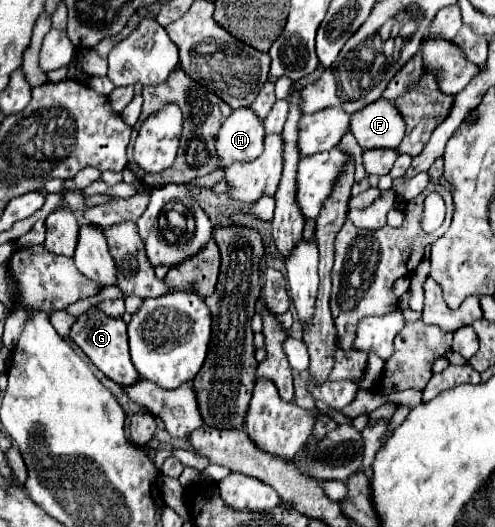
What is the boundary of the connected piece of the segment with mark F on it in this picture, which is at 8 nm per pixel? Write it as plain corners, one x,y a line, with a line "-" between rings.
384,98
352,114
350,132
362,150
398,148
404,138
404,120
396,106

